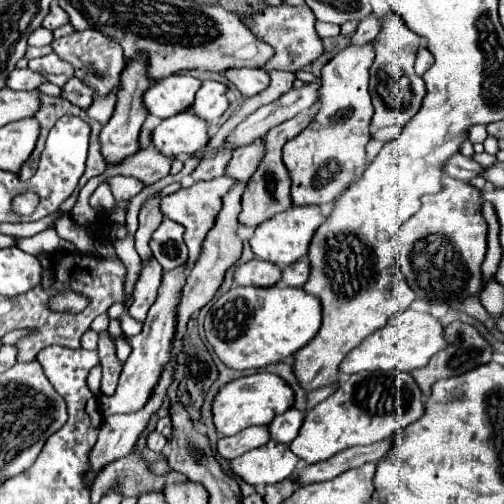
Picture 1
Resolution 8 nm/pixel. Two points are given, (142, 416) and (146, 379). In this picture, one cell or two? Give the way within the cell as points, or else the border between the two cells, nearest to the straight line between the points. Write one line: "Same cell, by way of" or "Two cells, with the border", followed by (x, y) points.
Two cells, with the border (115, 415), (133, 414), (143, 409), (148, 404), (149, 399), (152, 399), (154, 390), (156, 390), (157, 385), (160, 383), (161, 375), (169, 363)

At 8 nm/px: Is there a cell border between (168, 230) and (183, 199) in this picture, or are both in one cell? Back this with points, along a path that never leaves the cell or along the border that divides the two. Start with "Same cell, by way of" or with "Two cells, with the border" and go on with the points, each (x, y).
Two cells, with the border (164, 216), (167, 216), (169, 219), (172, 219), (177, 223), (180, 223), (185, 228), (184, 240), (188, 247), (187, 264)

